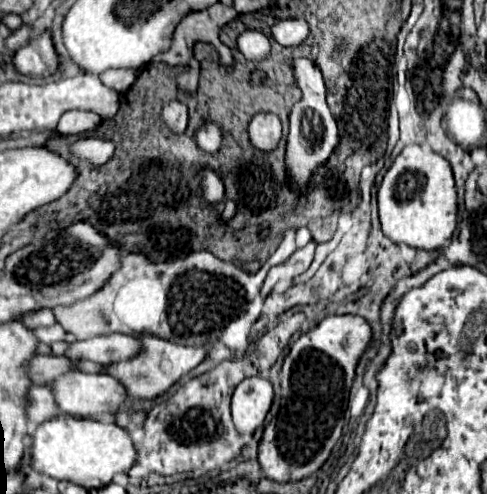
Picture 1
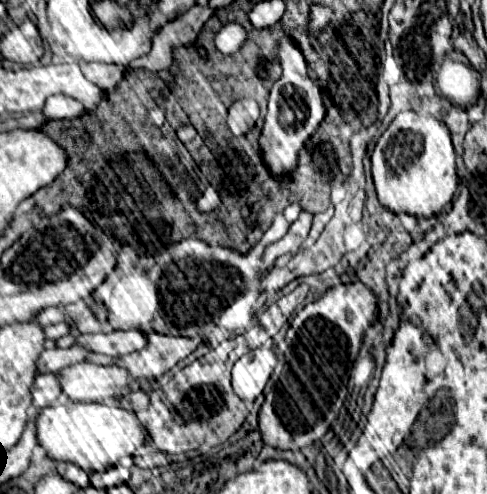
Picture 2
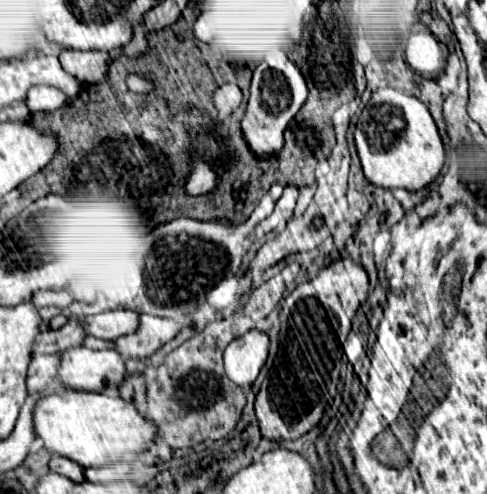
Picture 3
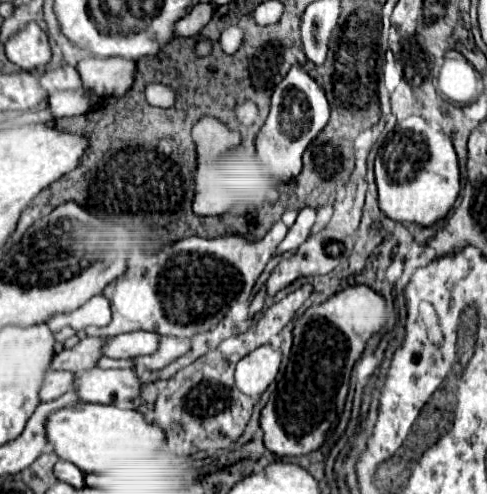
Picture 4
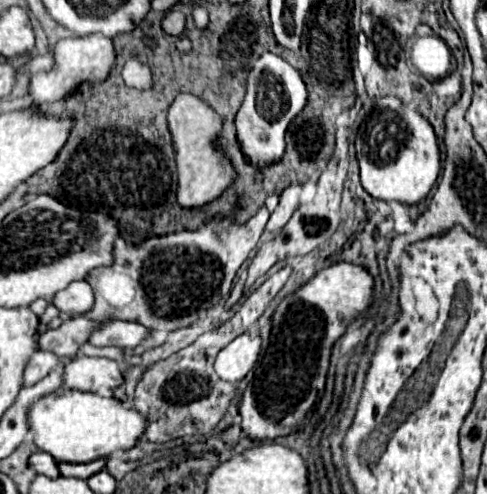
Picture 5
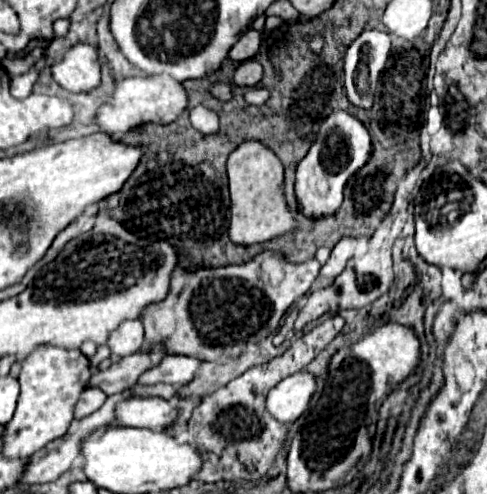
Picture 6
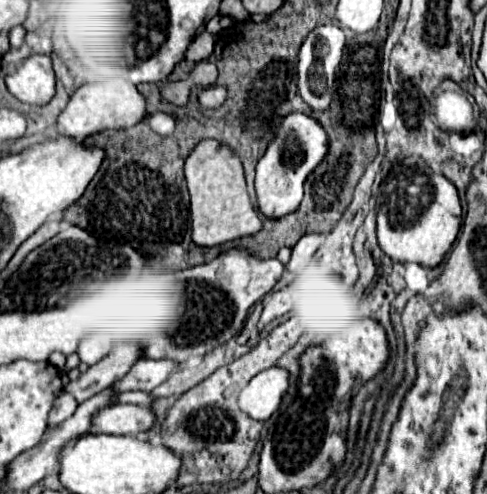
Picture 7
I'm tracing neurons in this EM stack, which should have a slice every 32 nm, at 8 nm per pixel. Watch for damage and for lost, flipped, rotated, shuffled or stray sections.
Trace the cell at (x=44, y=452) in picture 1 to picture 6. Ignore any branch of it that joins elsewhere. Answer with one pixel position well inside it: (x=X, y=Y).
(x=125, y=461)

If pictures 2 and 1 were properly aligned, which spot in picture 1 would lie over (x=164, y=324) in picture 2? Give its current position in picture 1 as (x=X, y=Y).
(x=170, y=330)

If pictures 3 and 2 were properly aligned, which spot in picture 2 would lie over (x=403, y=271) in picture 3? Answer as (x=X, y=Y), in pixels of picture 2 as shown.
(x=419, y=299)

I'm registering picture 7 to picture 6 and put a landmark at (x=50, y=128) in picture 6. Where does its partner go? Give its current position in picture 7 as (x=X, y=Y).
(x=7, y=138)

